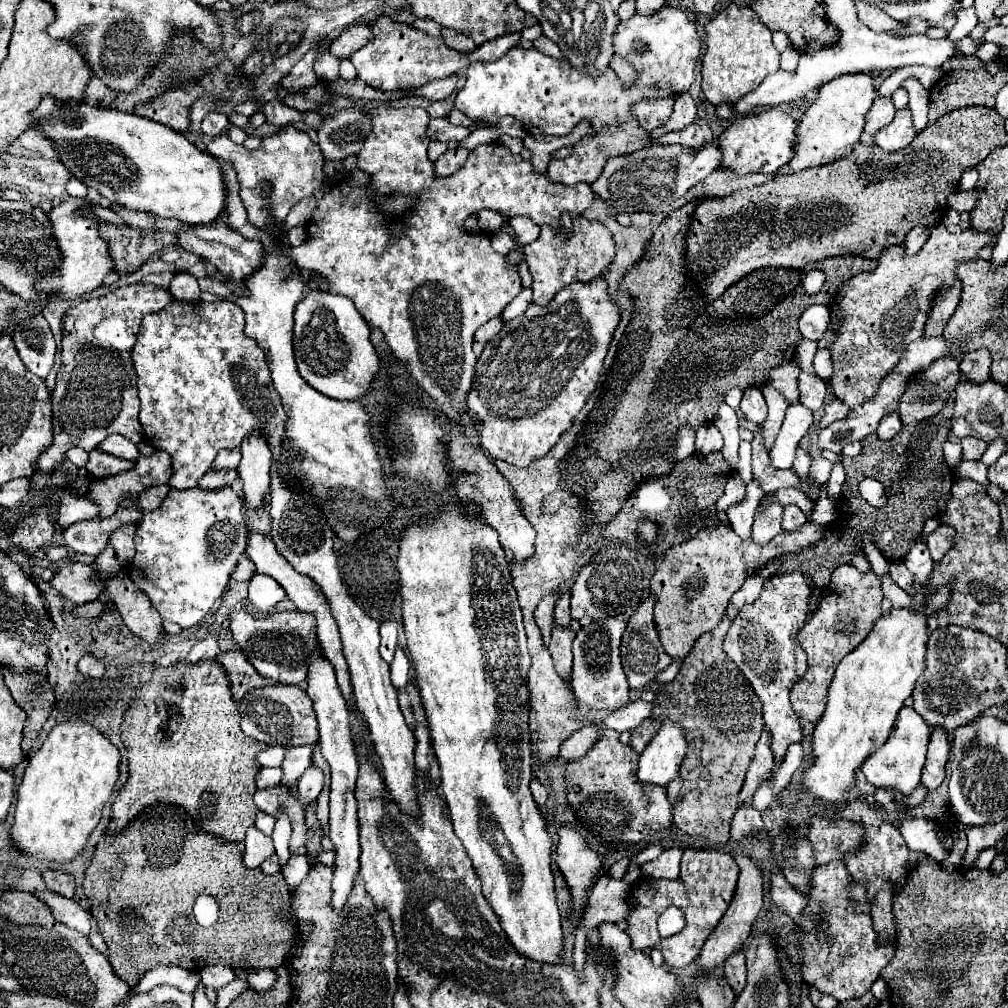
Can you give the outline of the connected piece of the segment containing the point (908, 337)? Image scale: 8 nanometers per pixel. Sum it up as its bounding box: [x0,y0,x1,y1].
[828,223,996,409]

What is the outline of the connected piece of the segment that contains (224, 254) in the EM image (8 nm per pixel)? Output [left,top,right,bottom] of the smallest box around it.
[176,217,264,283]

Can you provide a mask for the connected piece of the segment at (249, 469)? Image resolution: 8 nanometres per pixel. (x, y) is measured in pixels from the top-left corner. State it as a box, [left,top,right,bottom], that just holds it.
[238,437,272,511]

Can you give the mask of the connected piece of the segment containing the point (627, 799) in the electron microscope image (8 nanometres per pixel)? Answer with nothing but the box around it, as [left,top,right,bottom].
[566,729,672,843]

